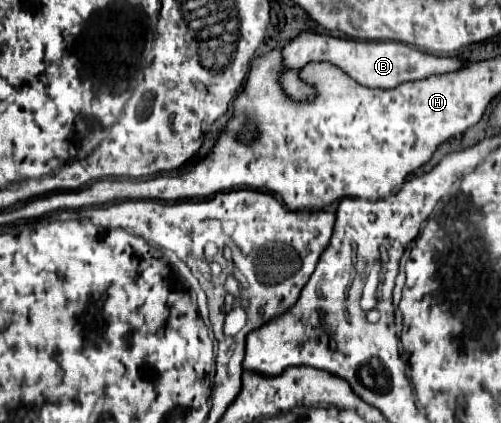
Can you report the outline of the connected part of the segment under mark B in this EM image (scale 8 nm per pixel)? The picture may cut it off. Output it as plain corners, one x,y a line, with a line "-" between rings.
302,33
284,47
282,67
280,67
280,77
278,77
282,91
292,101
310,103
316,99
316,89
300,77
300,71
310,61
328,61
328,63
340,67
346,75
354,77
356,83
360,83
364,87
378,87
378,89
394,89
406,81
426,79
432,75
444,75
444,73
456,71
462,65
462,61
458,61
458,59
428,55
428,53
422,53
422,51
418,51
410,45
402,45
402,43
360,43
360,41
346,41
346,39
328,37
328,35

